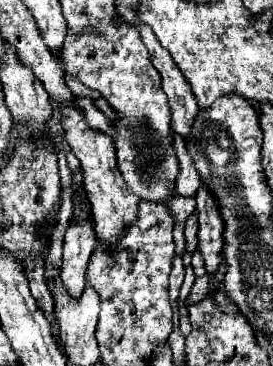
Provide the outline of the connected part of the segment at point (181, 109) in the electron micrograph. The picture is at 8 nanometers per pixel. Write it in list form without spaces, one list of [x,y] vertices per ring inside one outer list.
[[[147,26],[147,50],[151,54],[151,62],[161,74],[163,92],[167,94],[167,102],[171,108],[171,128],[185,140],[191,136],[191,126],[195,122],[195,116],[199,112],[195,104],[195,96],[191,96],[191,88],[187,88],[187,80],[183,80],[183,74],[179,68],[175,68],[175,62],[171,60],[171,54],[159,44],[151,28]]]

